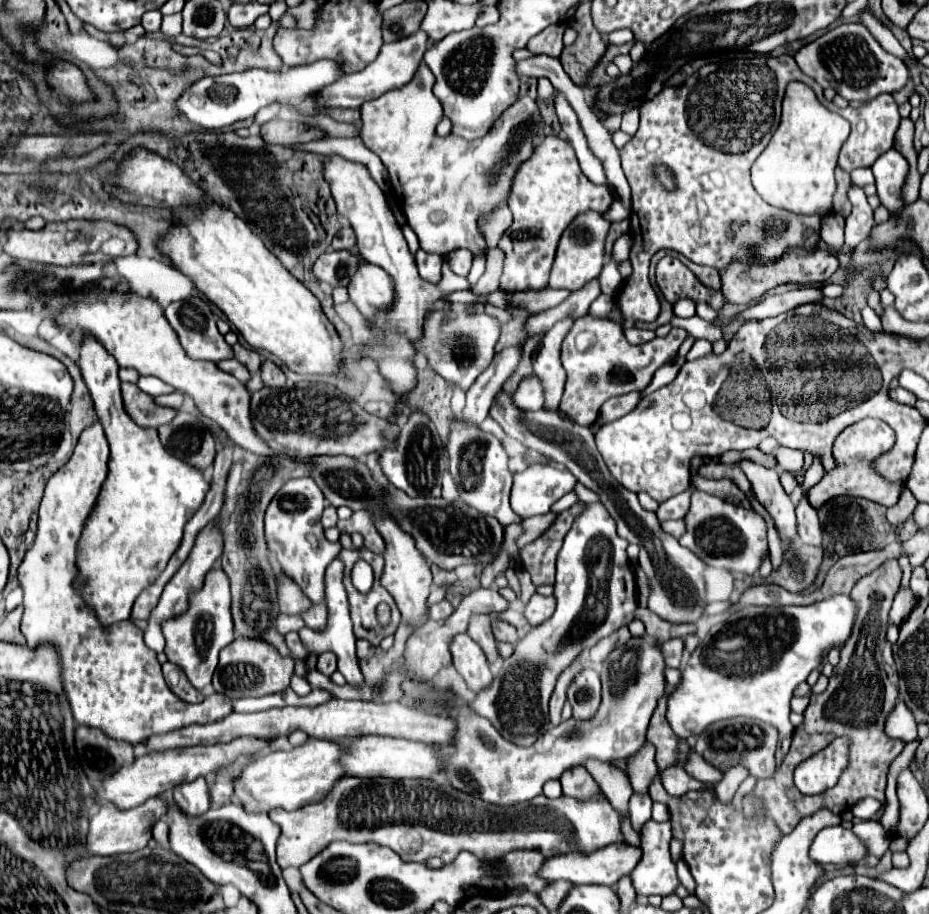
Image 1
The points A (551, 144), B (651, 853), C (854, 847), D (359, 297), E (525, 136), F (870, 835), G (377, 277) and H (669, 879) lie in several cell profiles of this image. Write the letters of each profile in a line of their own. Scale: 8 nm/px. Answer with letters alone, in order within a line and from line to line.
A
B H
C
D G
E
F

